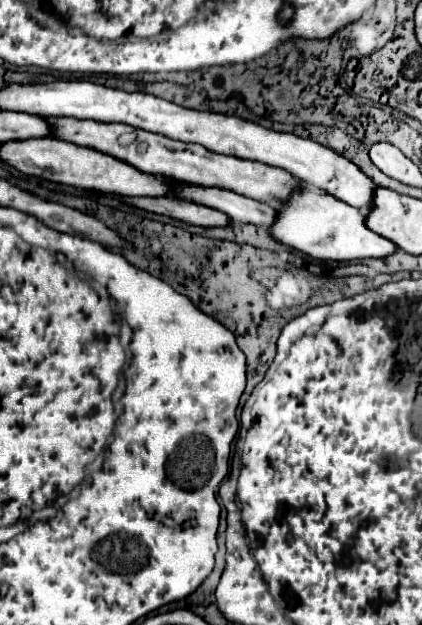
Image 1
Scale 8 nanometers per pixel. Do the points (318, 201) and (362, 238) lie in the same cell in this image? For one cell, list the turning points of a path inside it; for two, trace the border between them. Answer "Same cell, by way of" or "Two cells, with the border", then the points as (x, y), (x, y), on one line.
Same cell, by way of (339, 220)

